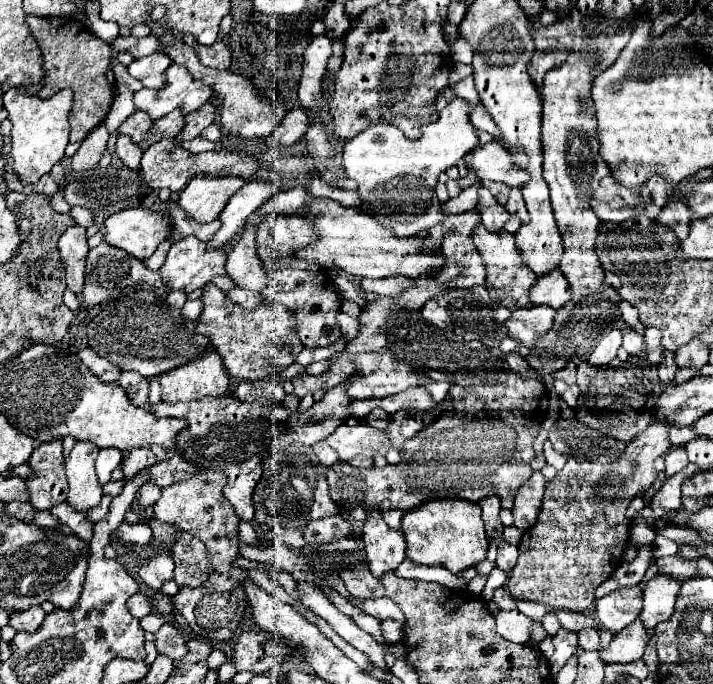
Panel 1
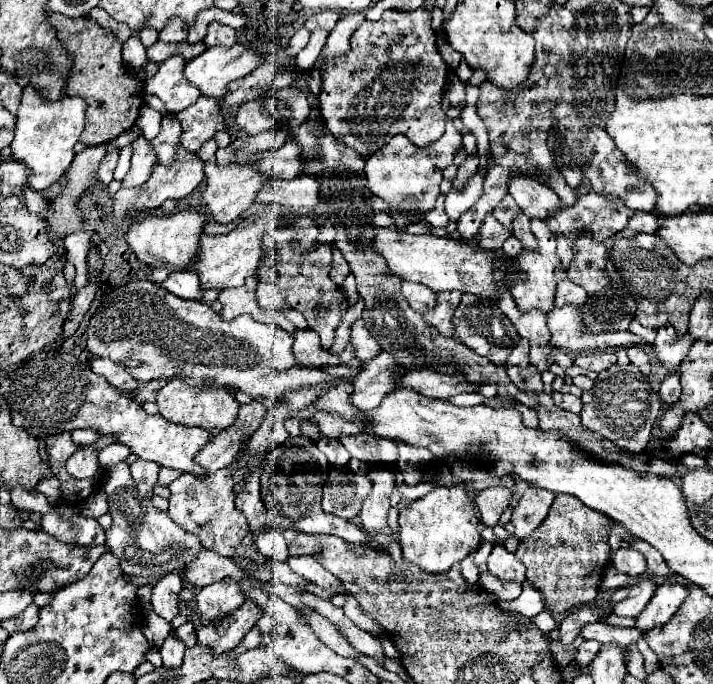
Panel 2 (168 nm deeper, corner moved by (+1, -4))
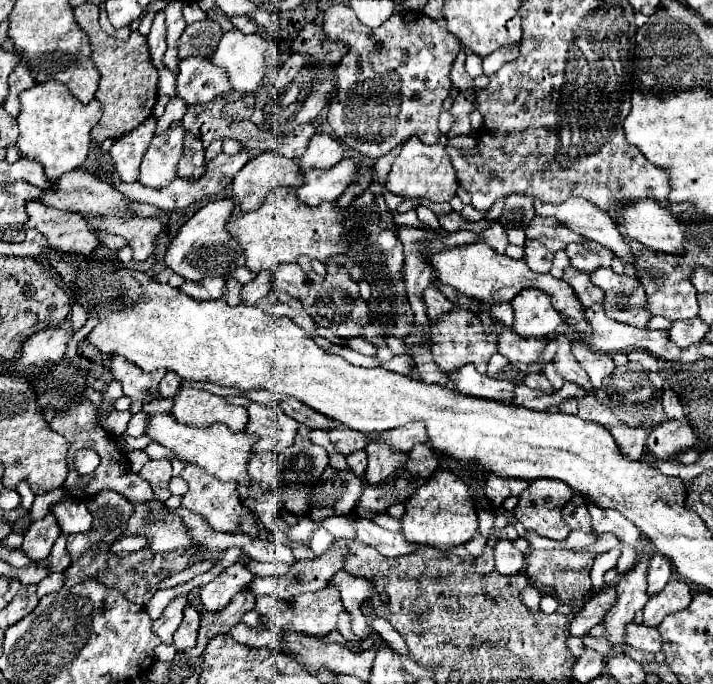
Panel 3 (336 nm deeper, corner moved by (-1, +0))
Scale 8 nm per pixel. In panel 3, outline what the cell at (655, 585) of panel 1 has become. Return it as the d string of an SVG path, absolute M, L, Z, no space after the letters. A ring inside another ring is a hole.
M671 580L661 594L649 598L643 608L643 624L645 626L659 626L665 616L687 608L691 602L691 590L685 582Z

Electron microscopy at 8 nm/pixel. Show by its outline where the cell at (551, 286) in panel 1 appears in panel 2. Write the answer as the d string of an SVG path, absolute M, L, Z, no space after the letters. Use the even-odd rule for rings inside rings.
M557 270L557 294L555 294L555 304L557 306L567 306L567 304L585 304L587 302L587 292L585 292L585 288L581 288L581 286L577 286L577 284L573 284L569 278L567 278L567 274L565 274L565 270Z

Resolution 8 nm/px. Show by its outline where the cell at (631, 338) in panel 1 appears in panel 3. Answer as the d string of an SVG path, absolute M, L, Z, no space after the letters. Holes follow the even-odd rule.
M633 351L628 354L629 361L641 364L645 370L659 371L660 362L657 357L645 351Z

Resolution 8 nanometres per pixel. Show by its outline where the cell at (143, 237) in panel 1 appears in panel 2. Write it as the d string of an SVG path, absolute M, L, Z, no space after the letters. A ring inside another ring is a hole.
M177 212L171 216L147 216L141 222L135 222L127 232L127 244L137 254L137 258L151 268L171 266L171 272L189 270L191 262L197 258L199 252L199 238L203 234L205 216L199 212Z

